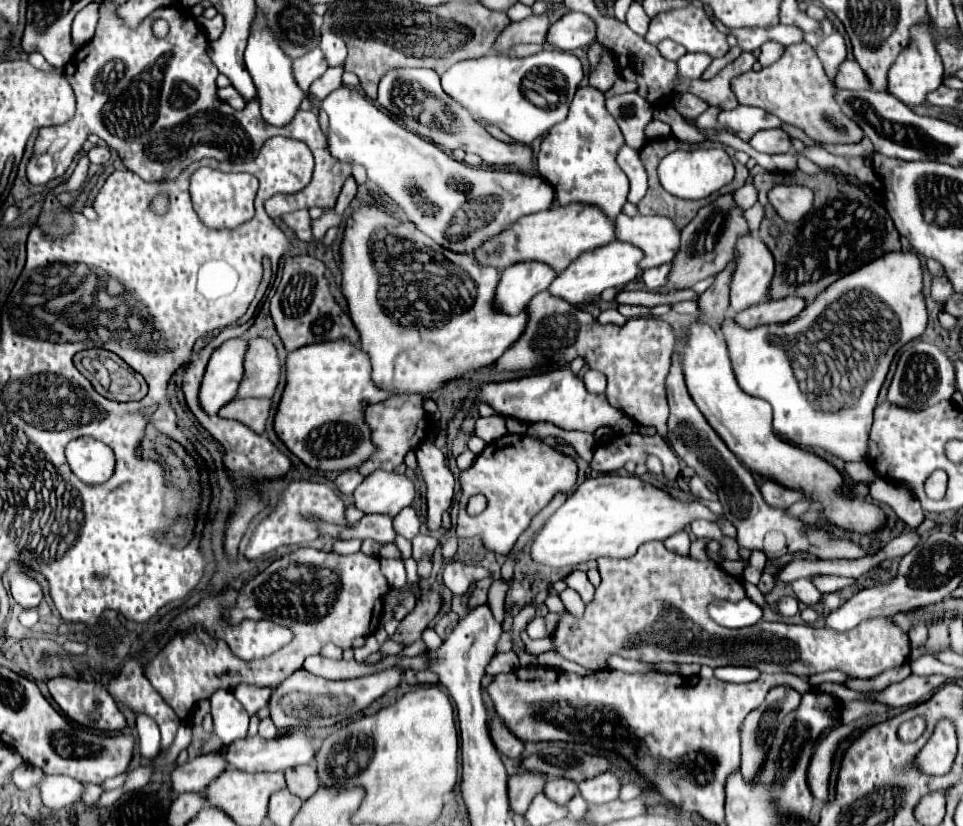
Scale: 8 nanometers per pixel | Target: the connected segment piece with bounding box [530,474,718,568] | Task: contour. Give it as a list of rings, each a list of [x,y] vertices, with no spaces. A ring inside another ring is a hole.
[[[600,474],[588,478],[544,522],[530,546],[530,558],[550,568],[576,566],[600,556],[628,558],[640,544],[664,540],[696,518],[716,522],[718,516],[700,502],[680,502],[636,476]]]

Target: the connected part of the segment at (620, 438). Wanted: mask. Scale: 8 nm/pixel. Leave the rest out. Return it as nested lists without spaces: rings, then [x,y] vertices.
[[[638,432],[612,434],[608,440],[598,444],[590,466],[596,472],[614,472],[614,470],[624,468],[628,460],[632,460],[634,464],[644,464],[648,456],[660,458],[664,466],[666,482],[674,482],[678,478],[680,460],[670,450],[668,442],[658,434],[654,436],[642,436]]]

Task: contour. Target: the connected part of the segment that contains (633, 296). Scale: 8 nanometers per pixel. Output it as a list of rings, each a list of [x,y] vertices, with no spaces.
[[[684,289],[676,293],[652,292],[649,290],[622,290],[616,296],[616,304],[642,304],[642,306],[656,306],[656,304],[673,304],[685,300],[693,300],[693,290]]]

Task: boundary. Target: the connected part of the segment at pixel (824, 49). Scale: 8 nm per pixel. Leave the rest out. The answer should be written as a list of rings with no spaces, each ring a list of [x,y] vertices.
[[[834,30],[830,36],[824,36],[820,40],[820,44],[816,46],[816,54],[820,58],[820,62],[824,64],[824,70],[828,74],[828,78],[832,80],[834,72],[838,70],[840,62],[846,58],[846,44],[844,38]]]

